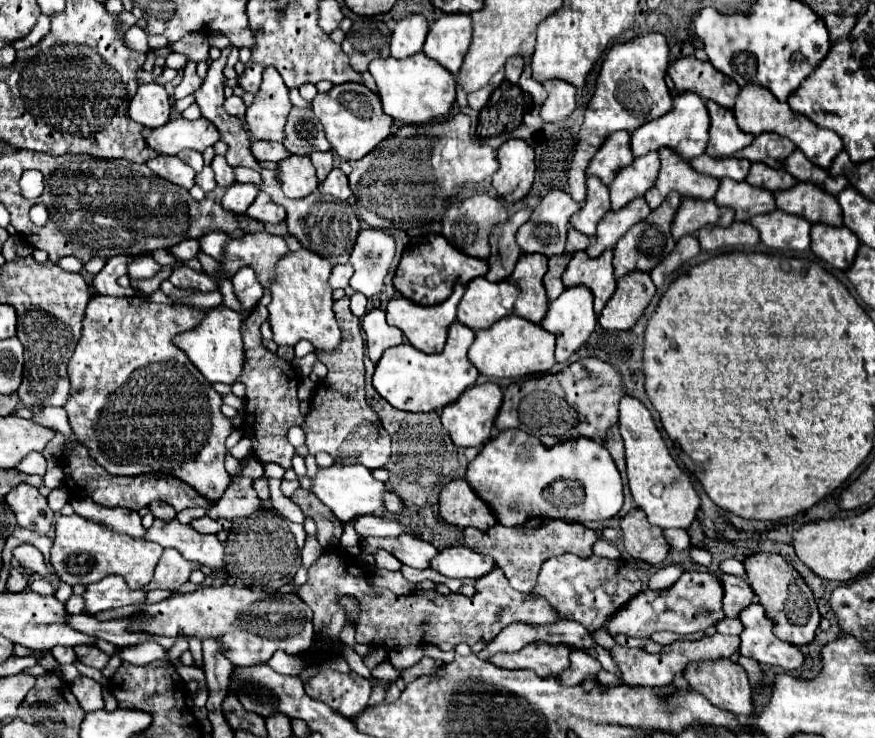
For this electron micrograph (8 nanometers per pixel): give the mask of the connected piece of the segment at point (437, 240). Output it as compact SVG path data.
M428 235L426 243L410 245L402 253L402 261L394 275L394 287L400 291L406 299L418 303L418 305L438 305L448 299L454 285L466 285L468 281L476 277L484 277L488 271L488 263L482 259L474 259L470 255L464 255L454 245L450 245L442 235Z

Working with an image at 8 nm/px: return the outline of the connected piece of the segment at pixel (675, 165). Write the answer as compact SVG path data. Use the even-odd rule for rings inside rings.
M674 151L660 153L660 175L656 179L656 187L652 187L644 199L648 207L654 211L662 205L668 193L676 191L682 197L710 201L716 195L716 187L720 185L718 179L710 179L708 175L698 175L684 159L678 159Z

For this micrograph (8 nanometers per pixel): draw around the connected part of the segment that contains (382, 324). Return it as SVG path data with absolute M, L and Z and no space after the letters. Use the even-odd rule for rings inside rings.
M372 309L362 317L362 331L366 333L366 349L372 363L378 363L386 349L404 343L402 331L388 325L386 315L380 309Z

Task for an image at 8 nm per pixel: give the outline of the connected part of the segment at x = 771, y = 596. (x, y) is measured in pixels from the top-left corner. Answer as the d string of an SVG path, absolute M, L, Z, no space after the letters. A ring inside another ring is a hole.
M754 553L744 561L746 581L752 587L760 605L764 605L766 615L774 621L774 635L792 645L806 645L814 639L814 631L820 623L820 613L814 603L812 591L798 575L794 567L790 567L782 557L770 553Z

